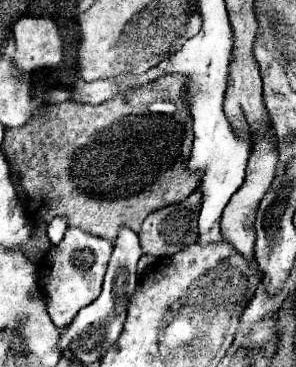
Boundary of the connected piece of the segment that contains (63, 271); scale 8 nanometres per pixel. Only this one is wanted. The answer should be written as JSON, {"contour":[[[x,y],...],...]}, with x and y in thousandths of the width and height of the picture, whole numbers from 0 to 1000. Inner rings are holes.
{"contour":[[[230,621],[216,654],[176,676],[169,698],[128,719],[128,774],[149,801],[162,801],[162,856],[196,894],[230,888],[270,839],[311,828],[345,790],[345,763],[378,698],[378,665],[351,649],[324,649],[284,627]],[[297,692],[297,698],[291,698]],[[291,698],[291,703],[277,703]],[[162,714],[162,741],[155,741]]]}

